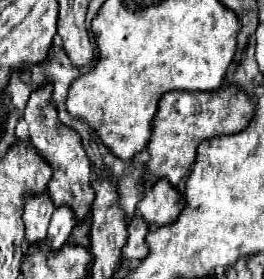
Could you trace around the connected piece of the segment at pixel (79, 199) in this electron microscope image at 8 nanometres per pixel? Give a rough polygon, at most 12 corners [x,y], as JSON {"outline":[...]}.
{"outline":[[50,83],[24,119],[54,175],[48,195],[82,221],[94,201],[80,135],[62,125]]}

